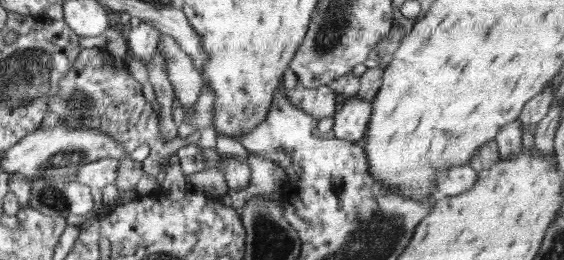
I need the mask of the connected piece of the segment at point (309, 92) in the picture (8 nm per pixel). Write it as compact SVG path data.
M298 82L295 88L287 90L287 98L294 106L309 114L313 119L313 124L322 118L335 115L334 90L329 85L306 88Z

